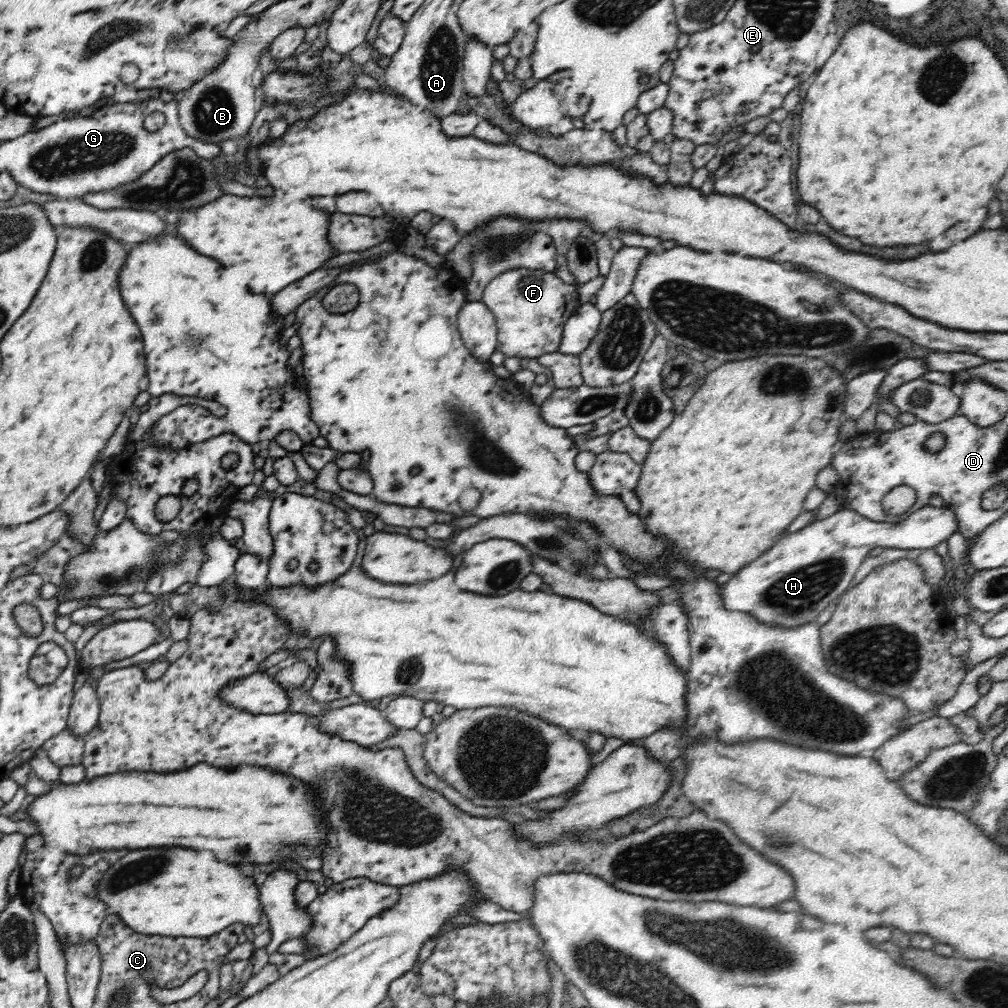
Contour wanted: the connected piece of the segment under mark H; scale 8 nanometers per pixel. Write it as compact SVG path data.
M924 505L898 523L875 522L857 514L855 510L844 508L824 520L816 520L809 526L787 532L775 545L749 565L737 570L719 586L719 599L724 610L743 612L756 619L759 624L777 626L784 630L794 630L796 626L814 622L816 616L827 604L836 601L846 592L854 572L868 551L876 546L882 548L933 548L946 540L953 530L957 529L956 516L948 506L936 507Z

